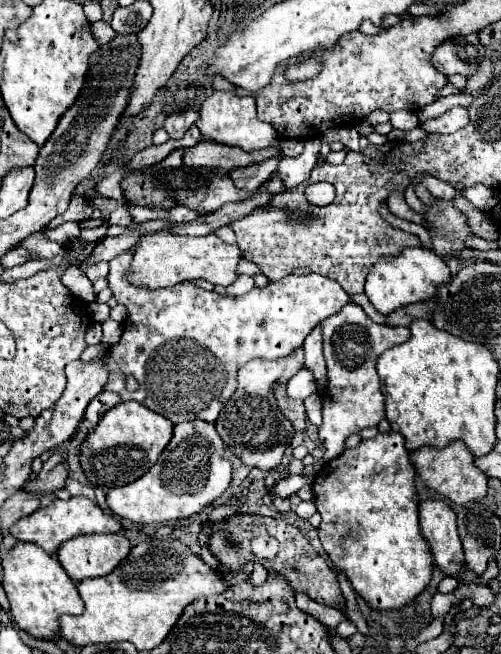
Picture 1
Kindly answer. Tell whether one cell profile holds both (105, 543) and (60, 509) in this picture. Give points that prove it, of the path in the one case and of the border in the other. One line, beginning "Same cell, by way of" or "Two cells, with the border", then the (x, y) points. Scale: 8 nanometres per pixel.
Two cells, with the border (56, 556), (60, 546), (72, 538), (95, 533), (113, 534), (123, 530)

